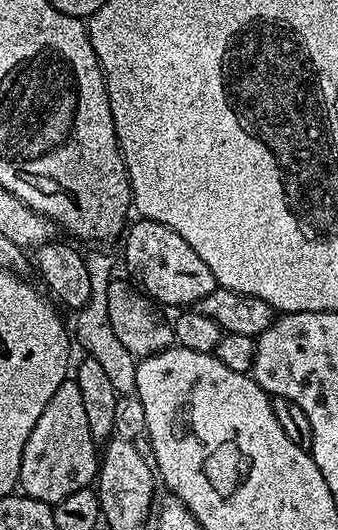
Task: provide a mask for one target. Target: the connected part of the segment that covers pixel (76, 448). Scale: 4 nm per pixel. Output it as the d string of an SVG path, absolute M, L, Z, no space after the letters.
M67 381L59 385L59 389L55 389L55 397L51 397L47 409L43 409L39 421L35 421L35 429L31 429L31 437L27 437L27 445L23 445L20 490L33 499L55 505L71 497L71 493L89 487L97 478L98 466L99 451L87 427L86 411L83 409L79 385L74 381Z

